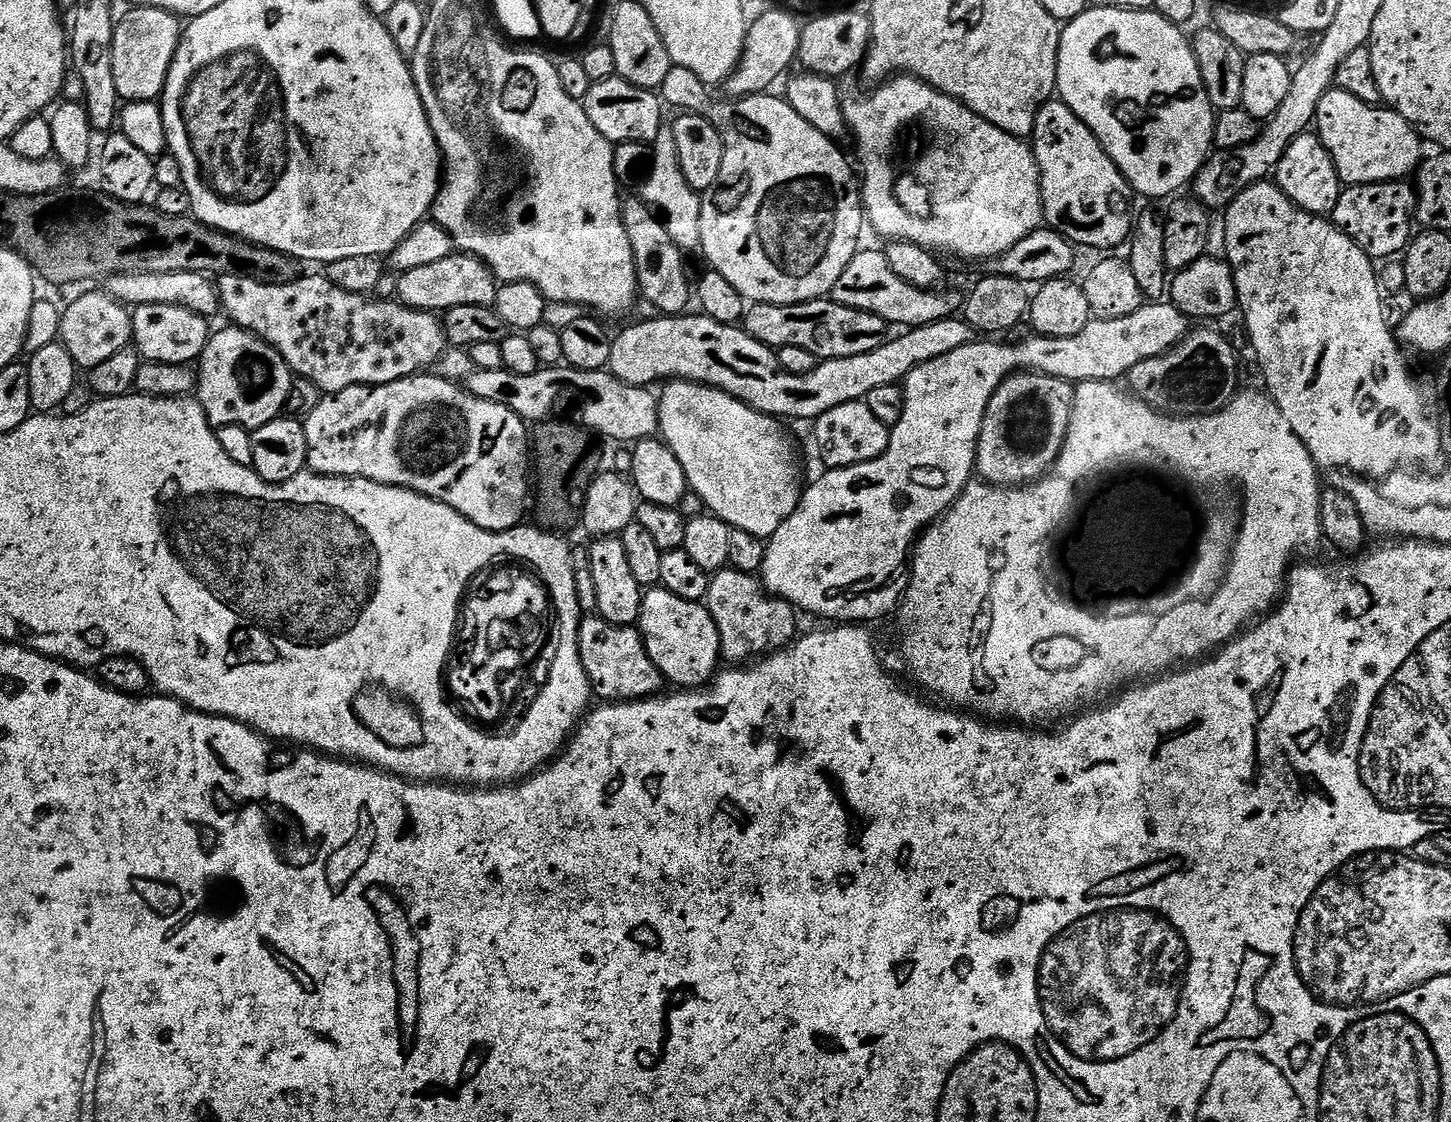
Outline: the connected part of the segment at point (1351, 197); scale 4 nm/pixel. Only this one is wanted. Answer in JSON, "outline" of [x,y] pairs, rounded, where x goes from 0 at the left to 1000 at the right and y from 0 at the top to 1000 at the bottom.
{"outline":[[[956,160],[954,164],[932,164],[924,170],[917,195],[943,228],[964,229],[975,210],[976,176],[975,167],[964,160]]]}

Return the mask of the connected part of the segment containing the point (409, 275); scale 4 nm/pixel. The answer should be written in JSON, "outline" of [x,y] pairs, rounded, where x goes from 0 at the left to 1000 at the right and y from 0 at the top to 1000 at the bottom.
{"outline":[[[312,226],[305,230],[305,234],[288,237],[287,241],[276,243],[274,249],[274,266],[284,275],[290,275],[292,278],[305,280],[313,273],[339,273],[342,269],[342,247],[334,233],[322,226]]]}

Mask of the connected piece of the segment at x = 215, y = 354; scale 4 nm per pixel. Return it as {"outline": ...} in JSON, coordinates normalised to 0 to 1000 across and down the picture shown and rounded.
{"outline":[[[156,291],[152,296],[147,295],[143,300],[143,307],[136,322],[136,356],[143,370],[143,377],[147,380],[152,378],[166,378],[170,383],[176,383],[183,380],[183,376],[190,373],[196,366],[196,359],[201,349],[203,332],[197,317],[188,310],[182,302],[167,292]]]}

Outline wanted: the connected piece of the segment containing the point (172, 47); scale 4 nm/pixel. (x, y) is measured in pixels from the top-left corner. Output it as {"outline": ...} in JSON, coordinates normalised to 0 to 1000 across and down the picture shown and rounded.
{"outline":[[[92,5],[85,15],[82,15],[78,30],[77,45],[79,77],[83,90],[107,90],[112,83],[125,31],[125,15],[114,8]]]}

